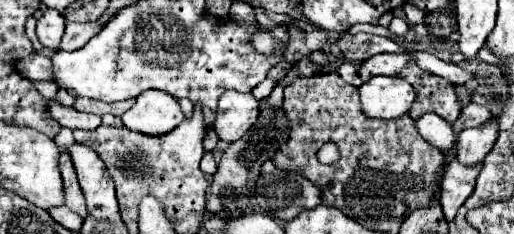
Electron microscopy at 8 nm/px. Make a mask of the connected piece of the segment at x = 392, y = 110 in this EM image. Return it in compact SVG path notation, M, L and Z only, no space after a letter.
M374 76L360 86L362 112L368 118L398 118L410 110L414 96L414 88L406 80L390 76Z

